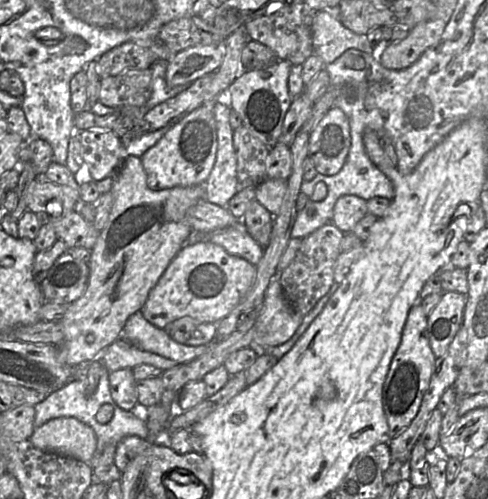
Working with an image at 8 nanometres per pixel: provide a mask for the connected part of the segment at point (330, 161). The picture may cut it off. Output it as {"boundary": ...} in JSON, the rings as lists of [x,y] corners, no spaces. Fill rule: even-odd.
{"boundary":[[[332,107],[309,134],[308,155],[318,173],[333,176],[343,167],[351,147],[347,115]]]}

